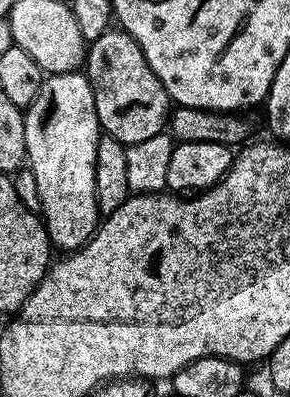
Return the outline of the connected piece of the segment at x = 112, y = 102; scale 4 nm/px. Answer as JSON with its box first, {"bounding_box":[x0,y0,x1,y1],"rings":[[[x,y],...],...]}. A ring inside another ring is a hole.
{"bounding_box":[86,30,170,146],"rings":[[[109,30],[91,41],[86,48],[86,75],[94,90],[98,122],[107,135],[127,146],[165,131],[170,115],[168,95],[130,33]]]}

